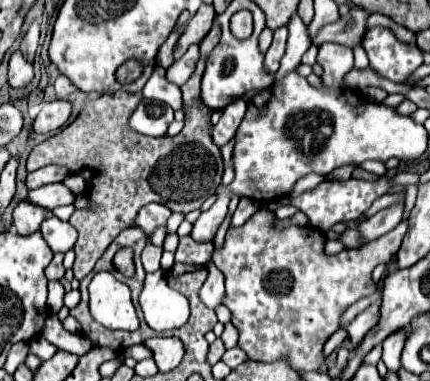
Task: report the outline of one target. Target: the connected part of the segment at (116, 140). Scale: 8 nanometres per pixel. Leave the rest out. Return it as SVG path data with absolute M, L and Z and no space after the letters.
M213 27L209 31L209 35L201 41L199 45L199 53L201 59L197 63L195 73L191 75L191 79L181 87L183 91L183 103L185 103L185 127L177 137L145 137L139 133L133 133L129 129L129 115L133 113L133 109L139 105L139 97L133 93L125 93L125 91L117 91L111 95L101 95L95 101L87 101L85 109L81 111L81 115L69 125L65 127L61 133L45 139L43 143L39 143L37 147L33 147L29 159L27 159L27 171L35 171L41 169L49 163L59 165L59 167L67 167L73 175L83 175L85 183L87 183L87 199L89 199L89 207L87 209L75 209L69 223L79 231L79 239L75 243L75 265L73 265L73 273L75 279L83 279L93 265L97 263L97 259L103 255L103 251L111 245L111 241L119 235L121 229L133 225L137 211L155 201L161 205L167 205L171 211L179 211L179 213L189 213L195 209L201 209L203 201L209 199L215 189L221 183L221 175L223 175L223 161L221 161L221 151L213 145L211 141L211 109L205 107L201 103L201 77L205 71L205 61L209 57L209 53L217 47L221 39L221 29Z

